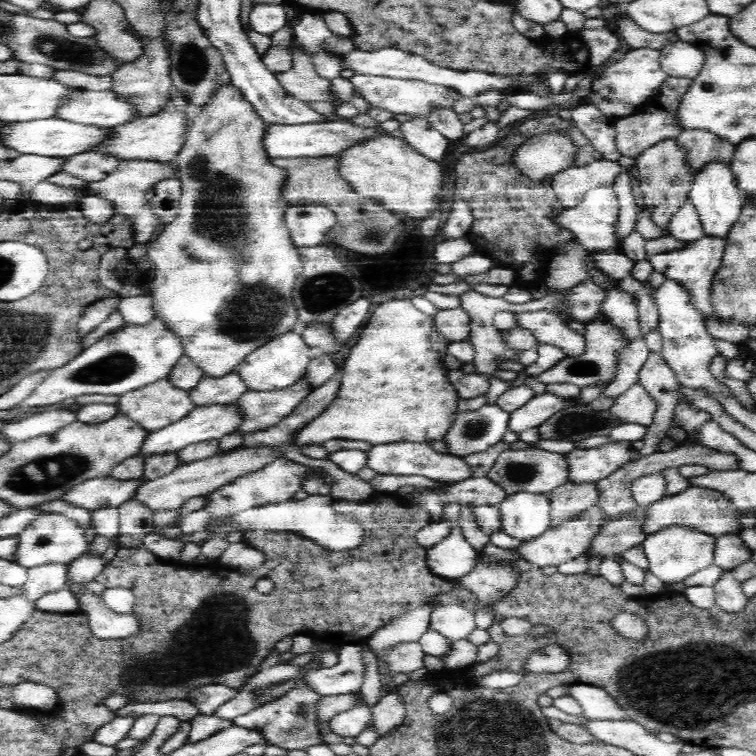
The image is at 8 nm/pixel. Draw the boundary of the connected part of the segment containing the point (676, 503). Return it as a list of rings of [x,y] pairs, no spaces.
[[[690,486],[686,491],[677,495],[669,495],[666,499],[648,507],[650,518],[646,522],[646,532],[656,532],[658,529],[669,525],[690,525],[696,529],[712,534],[716,538],[724,536],[743,535],[744,524],[741,510],[736,509],[735,502],[726,493],[720,493],[718,489],[708,487]]]

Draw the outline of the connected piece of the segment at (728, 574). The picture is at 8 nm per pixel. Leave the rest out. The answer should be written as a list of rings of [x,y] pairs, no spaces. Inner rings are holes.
[[[723,569],[718,580],[712,584],[715,604],[719,610],[727,612],[740,611],[746,604],[747,595],[743,593],[743,585],[736,580],[731,569]]]

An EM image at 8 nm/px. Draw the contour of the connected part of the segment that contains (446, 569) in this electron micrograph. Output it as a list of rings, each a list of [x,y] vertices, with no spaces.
[[[455,528],[446,540],[428,548],[428,566],[442,580],[460,580],[474,570],[481,556],[464,537],[459,528]]]

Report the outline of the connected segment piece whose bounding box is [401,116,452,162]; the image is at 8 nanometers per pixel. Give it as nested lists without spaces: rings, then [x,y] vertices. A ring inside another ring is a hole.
[[[426,116],[405,121],[401,128],[404,131],[404,141],[414,150],[436,162],[446,158],[448,146],[452,141],[432,126]]]

